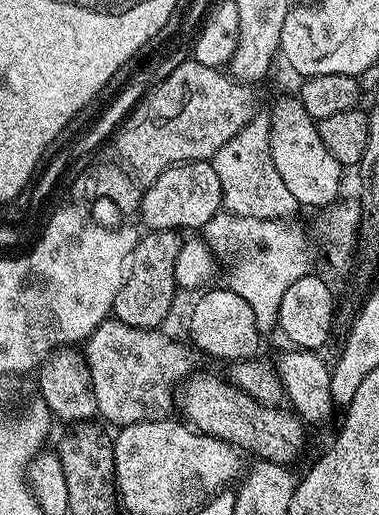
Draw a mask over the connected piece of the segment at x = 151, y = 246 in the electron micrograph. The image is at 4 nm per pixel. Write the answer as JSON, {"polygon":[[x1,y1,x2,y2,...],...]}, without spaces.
{"polygon":[[151,230,145,235,132,249,124,283,122,288,118,288,118,296,114,296,112,314,122,324,130,324,143,330,155,330,163,327,163,322,172,310,172,301,178,294,174,272,182,238,175,230]]}

